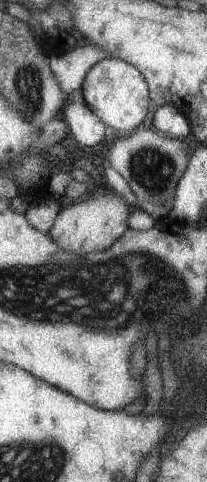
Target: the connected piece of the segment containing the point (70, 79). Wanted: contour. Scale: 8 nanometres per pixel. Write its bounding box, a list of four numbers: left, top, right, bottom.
[48,44,109,95]

